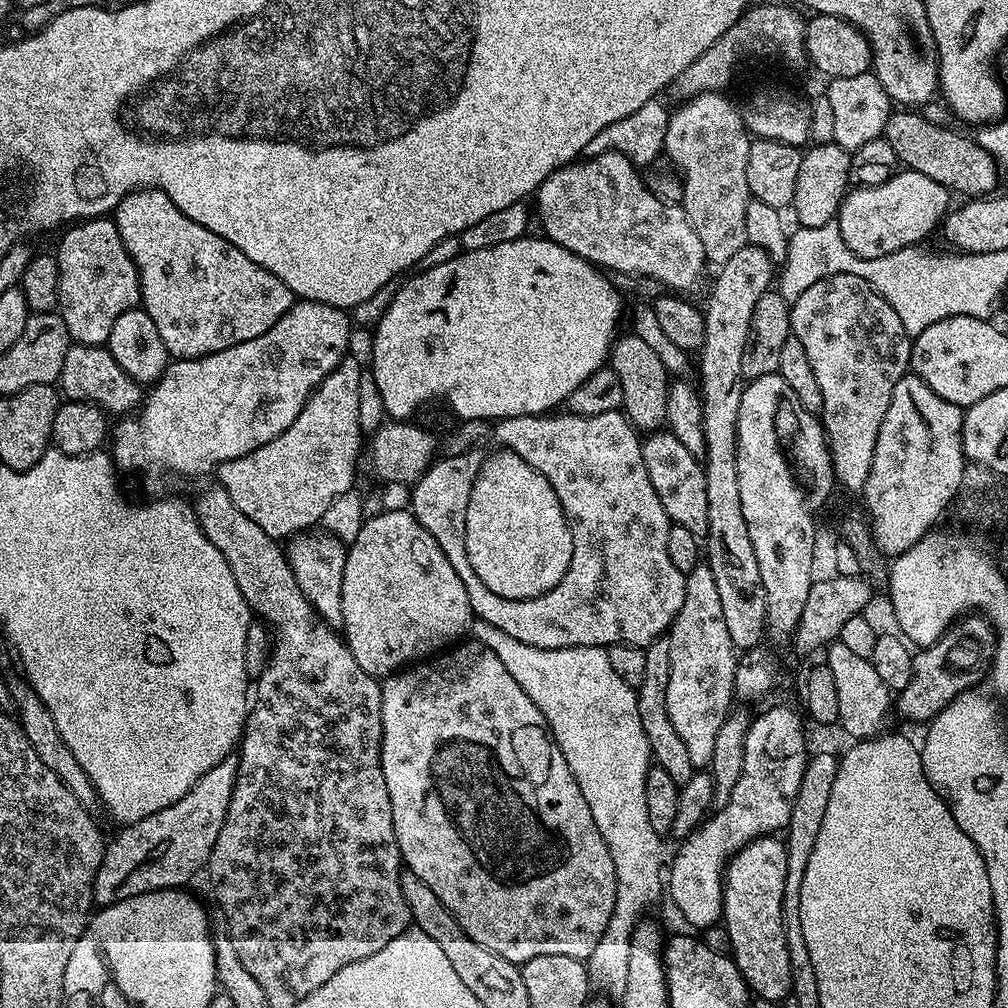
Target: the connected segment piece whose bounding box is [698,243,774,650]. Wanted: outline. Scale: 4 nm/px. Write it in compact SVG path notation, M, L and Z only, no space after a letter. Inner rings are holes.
M745 243L744 247L734 254L726 263L719 265L716 281L712 284L712 293L708 296L708 305L703 305L704 313L704 341L698 349L700 364L698 360L698 372L700 368L700 384L698 383L698 395L700 405L704 413L702 414L702 426L704 427L704 455L702 465L704 467L704 477L706 478L706 502L708 503L708 535L706 537L706 563L708 569L714 574L714 586L718 586L718 599L722 601L722 618L726 618L726 630L730 630L730 642L737 650L751 650L761 643L760 639L766 636L766 590L762 586L762 574L758 574L758 558L754 558L754 542L750 542L750 530L746 526L746 518L742 518L742 498L738 494L738 470L736 469L736 428L738 427L738 410L740 409L740 394L742 391L742 354L748 345L748 338L752 335L752 315L754 306L758 306L758 298L762 298L764 292L769 291L774 284L774 262L766 255L761 248L754 247L753 244Z

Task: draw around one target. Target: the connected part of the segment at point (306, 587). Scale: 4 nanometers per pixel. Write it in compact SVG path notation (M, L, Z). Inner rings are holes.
M327 530L296 534L286 544L288 564L302 594L311 602L316 615L329 626L343 625L343 571L346 570L347 554L344 541Z

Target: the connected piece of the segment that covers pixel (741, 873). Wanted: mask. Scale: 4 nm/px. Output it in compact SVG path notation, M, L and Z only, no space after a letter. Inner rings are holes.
M769 834L751 840L729 860L724 873L722 927L730 934L730 955L749 989L759 999L777 1002L789 999L792 991L790 955L782 922L786 872L785 841Z

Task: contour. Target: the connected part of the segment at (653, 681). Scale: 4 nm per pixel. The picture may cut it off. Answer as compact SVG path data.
M661 638L644 648L646 654L646 678L642 678L636 693L638 702L638 718L642 718L642 730L646 730L646 742L655 767L666 770L676 785L690 782L694 771L690 762L690 754L686 754L686 746L682 746L682 738L678 738L678 730L674 730L674 722L670 722L670 714L666 706L666 686L670 678L670 646L667 639Z

